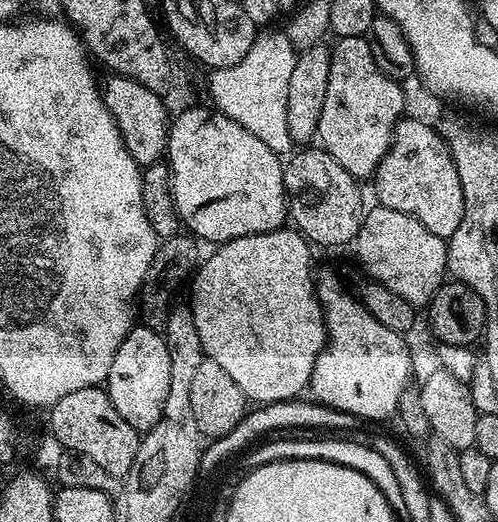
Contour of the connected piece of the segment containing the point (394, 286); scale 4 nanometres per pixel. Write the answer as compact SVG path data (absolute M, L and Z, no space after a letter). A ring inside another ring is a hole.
M375 204L373 208L365 210L360 231L352 242L352 250L354 249L355 255L358 256L359 263L366 268L371 282L383 285L388 291L395 292L415 307L429 306L434 293L448 277L447 242L440 235L432 235L424 227L424 223L420 223L412 215L404 215L404 211L392 211L392 207L379 204Z

